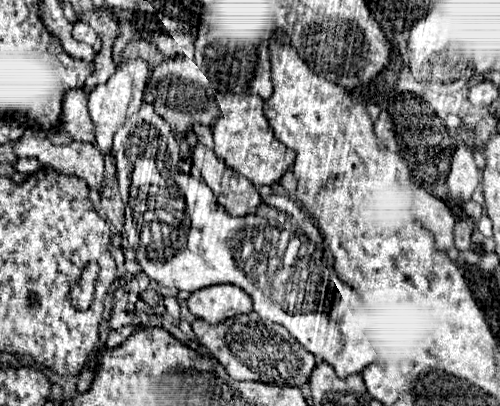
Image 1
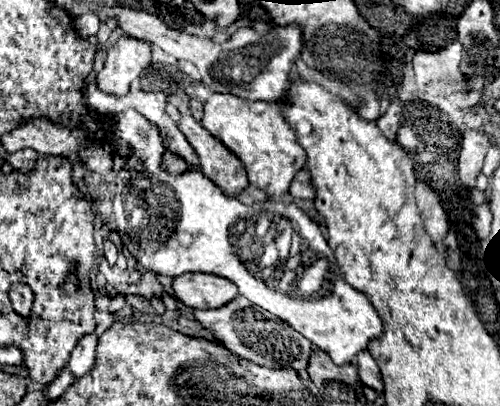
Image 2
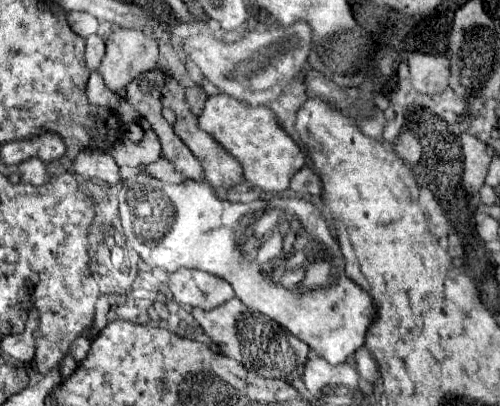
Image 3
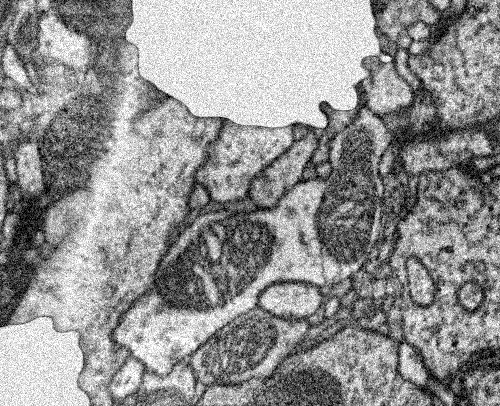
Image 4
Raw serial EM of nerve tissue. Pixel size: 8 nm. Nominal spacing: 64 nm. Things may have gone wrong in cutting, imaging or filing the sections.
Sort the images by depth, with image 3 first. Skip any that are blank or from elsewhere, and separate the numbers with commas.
3, 2, 4, 1

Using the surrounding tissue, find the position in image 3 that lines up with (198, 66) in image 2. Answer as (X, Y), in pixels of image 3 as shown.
(200, 66)

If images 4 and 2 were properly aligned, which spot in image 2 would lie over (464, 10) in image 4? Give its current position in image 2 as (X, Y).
(44, 5)

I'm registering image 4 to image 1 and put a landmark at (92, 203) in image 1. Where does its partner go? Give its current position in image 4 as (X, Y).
(413, 199)

